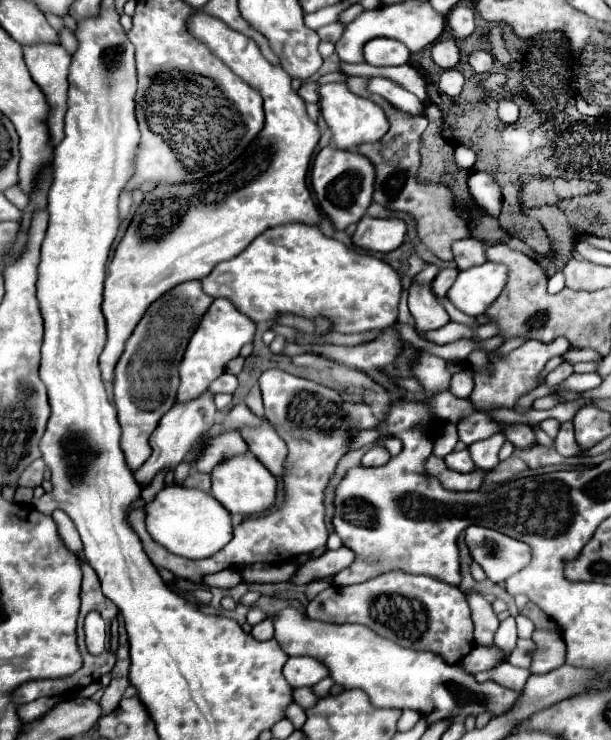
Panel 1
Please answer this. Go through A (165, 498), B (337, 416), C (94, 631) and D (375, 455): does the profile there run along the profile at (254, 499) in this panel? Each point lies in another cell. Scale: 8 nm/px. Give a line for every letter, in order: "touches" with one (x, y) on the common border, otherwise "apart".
A: touches (221, 503)
B: touches (258, 513)
C: apart
D: apart

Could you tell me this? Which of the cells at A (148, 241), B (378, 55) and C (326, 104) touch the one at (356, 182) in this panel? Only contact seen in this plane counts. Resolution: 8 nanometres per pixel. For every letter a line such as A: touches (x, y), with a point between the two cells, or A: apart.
A: touches (309, 184)
B: apart
C: touches (341, 148)

